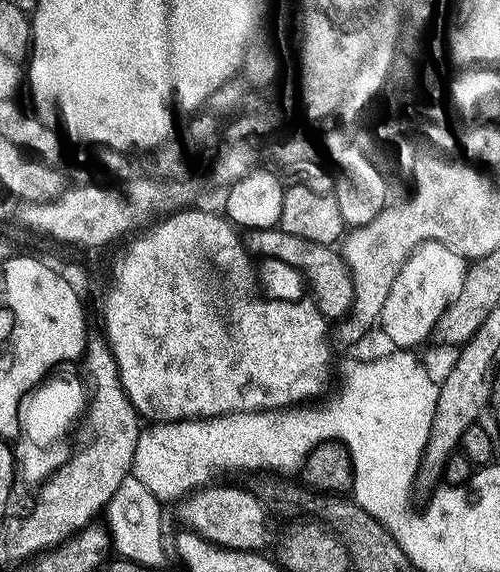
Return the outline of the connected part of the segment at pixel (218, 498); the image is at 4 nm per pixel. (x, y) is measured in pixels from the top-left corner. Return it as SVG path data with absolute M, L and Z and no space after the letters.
M210 484L206 487L196 489L182 497L178 501L177 516L186 529L201 535L203 539L209 540L216 546L223 546L226 550L250 550L252 552L263 552L267 545L274 543L277 538L275 534L275 522L272 511L267 503L258 495L250 494L247 490L242 490L239 486L219 486L220 484Z

